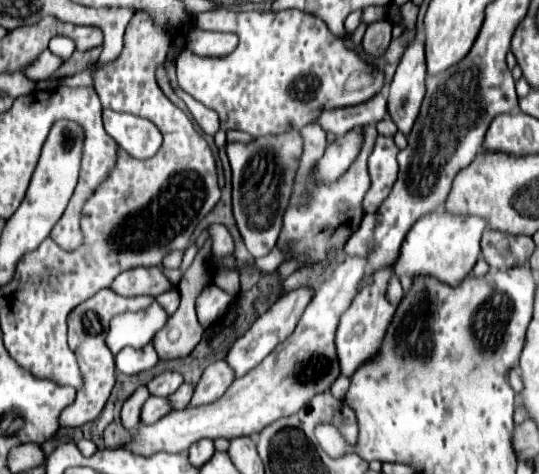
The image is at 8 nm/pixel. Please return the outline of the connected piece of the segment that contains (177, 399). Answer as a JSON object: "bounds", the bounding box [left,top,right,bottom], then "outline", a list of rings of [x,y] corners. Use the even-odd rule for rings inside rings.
{"bounds":[170,382,194,410],"outline":[[[184,382],[184,384],[170,396],[174,410],[184,410],[184,408],[188,406],[192,394],[194,394],[194,384],[192,384],[192,382]]]}

